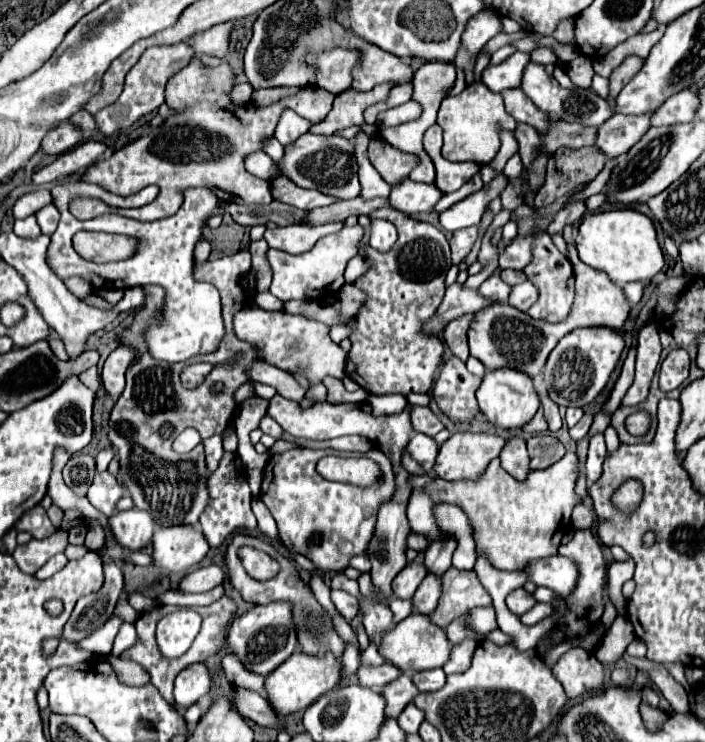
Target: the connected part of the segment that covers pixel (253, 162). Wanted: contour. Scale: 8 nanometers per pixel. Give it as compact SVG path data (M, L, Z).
M262 151L252 153L252 157L250 157L250 155L246 157L246 169L248 169L252 175L262 177L262 179L266 179L266 181L272 181L272 179L276 179L276 177L280 175L276 163L274 163L266 153L262 153Z

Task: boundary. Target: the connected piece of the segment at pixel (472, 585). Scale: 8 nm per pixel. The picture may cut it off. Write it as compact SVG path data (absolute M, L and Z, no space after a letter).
M450 567L442 577L442 587L444 587L444 591L442 591L440 603L438 603L436 611L430 615L430 619L444 629L448 627L448 623L452 619L460 617L468 609L484 607L484 605L492 603L488 591L480 583L474 569L460 571L456 567Z

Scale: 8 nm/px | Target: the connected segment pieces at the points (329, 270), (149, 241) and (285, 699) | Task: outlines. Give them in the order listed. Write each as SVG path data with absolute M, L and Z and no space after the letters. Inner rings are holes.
M360 225L346 227L340 233L322 237L310 251L300 255L290 255L278 249L268 249L268 261L272 267L272 295L290 301L290 299L326 299L330 295L336 295L340 287L344 285L344 269L346 263L356 255L358 243L364 235L364 229Z
M72 179L66 183L54 185L52 197L54 197L56 209L60 211L60 223L52 235L52 241L50 241L50 247L46 253L46 263L58 279L66 281L68 277L80 277L86 283L90 283L94 289L102 289L102 287L104 289L128 289L132 285L150 285L150 283L162 285L168 293L168 297L166 297L168 303L162 307L164 323L160 327L152 327L146 333L146 341L148 341L150 353L156 355L156 359L170 361L170 363L182 363L182 361L188 361L196 355L214 353L220 347L222 337L226 335L224 319L222 319L222 301L220 301L218 291L210 283L198 283L192 277L194 245L200 239L206 221L218 209L218 205L220 205L218 197L206 187L188 189L188 191L184 191L184 203L178 209L178 213L174 213L172 217L160 219L160 221L150 221L150 223L140 223L140 221L134 221L134 219L128 219L128 217L122 217L116 213L100 215L100 217L90 219L90 221L78 221L66 209L66 203L72 197L96 197L96 199L108 201L114 207L142 207L146 203L152 203L156 199L156 195L158 195L156 185L148 185L148 187L140 189L134 195L128 195L128 197L114 195L110 191L104 191L100 185L86 183L80 179ZM82 229L84 231L122 233L122 235L134 237L138 241L136 253L130 259L124 259L118 263L86 261L72 247L74 233L82 231Z
M296 649L292 653L292 659L288 659L288 663L282 663L272 675L268 675L268 679L266 679L268 701L280 715L296 713L300 709L306 709L308 705L312 705L320 695L334 689L340 683L342 673L344 673L344 667L336 655L328 653L324 657L312 657L312 655L304 655L304 651Z

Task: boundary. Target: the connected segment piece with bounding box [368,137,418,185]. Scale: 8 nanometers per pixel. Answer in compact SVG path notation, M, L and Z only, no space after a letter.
M380 137L370 139L368 157L370 157L370 163L376 167L376 171L382 175L382 179L390 185L394 185L404 175L408 175L414 169L414 165L418 163L418 159L414 155L394 149Z

